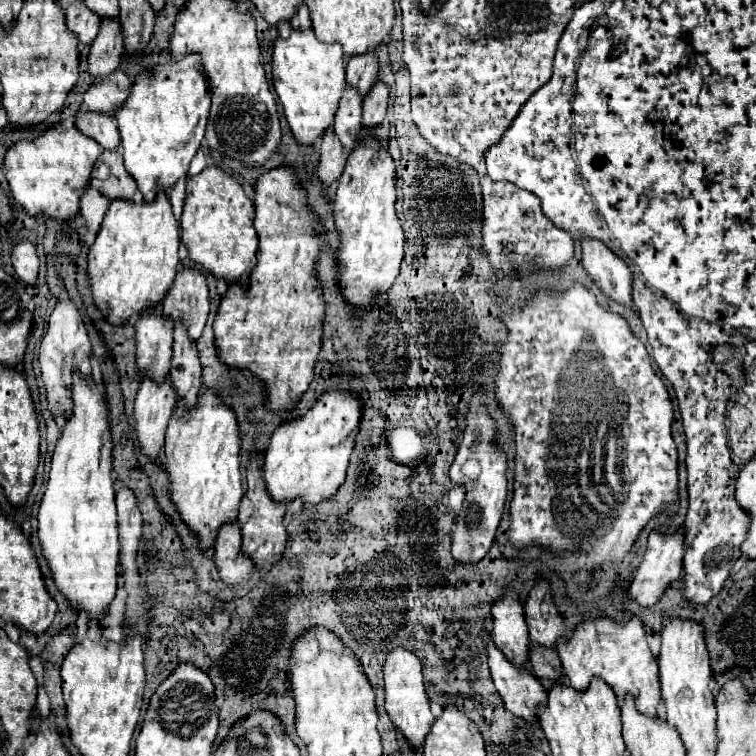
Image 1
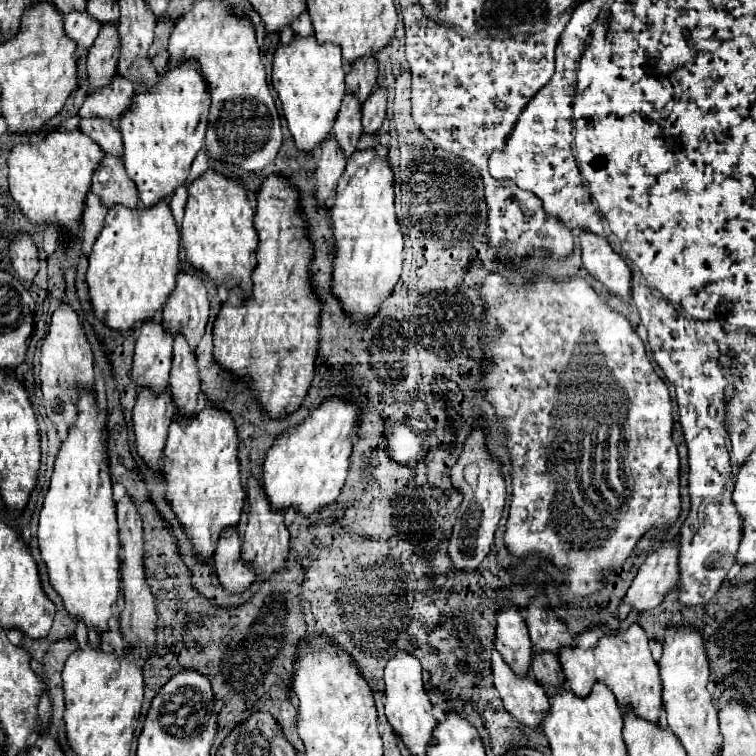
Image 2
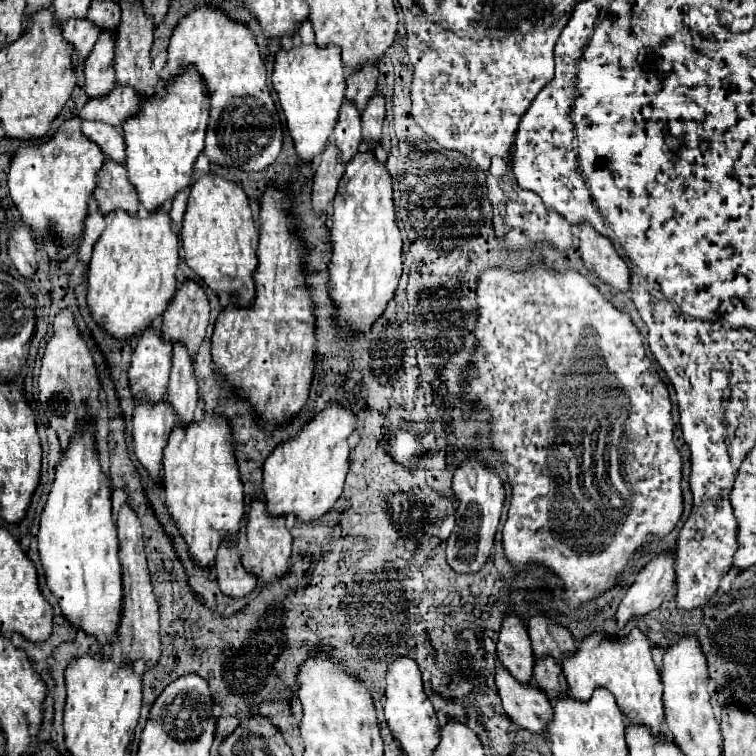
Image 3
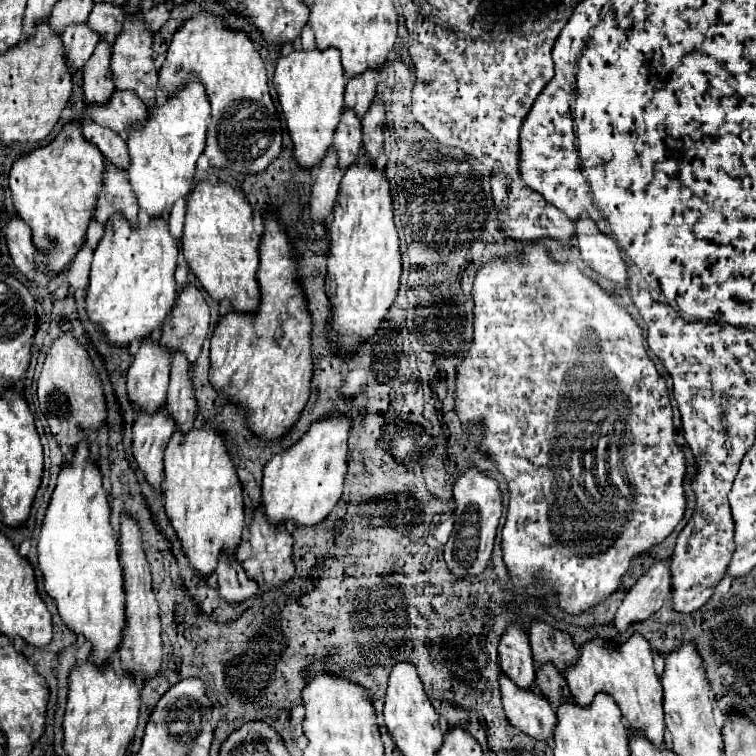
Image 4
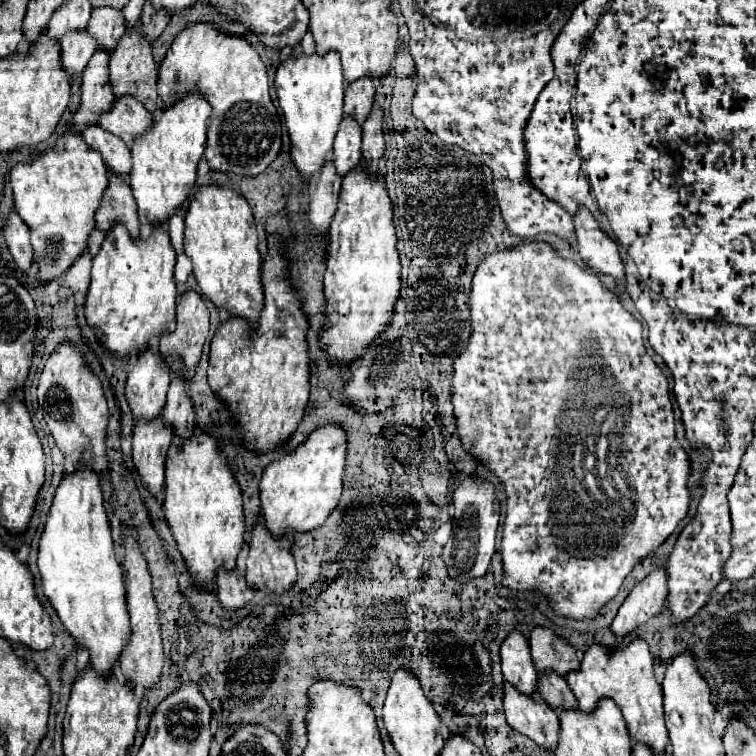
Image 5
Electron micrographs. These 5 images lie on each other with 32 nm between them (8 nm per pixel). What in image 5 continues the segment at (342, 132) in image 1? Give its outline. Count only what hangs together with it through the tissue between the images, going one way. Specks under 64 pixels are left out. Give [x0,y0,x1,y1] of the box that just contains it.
[334,114,362,176]

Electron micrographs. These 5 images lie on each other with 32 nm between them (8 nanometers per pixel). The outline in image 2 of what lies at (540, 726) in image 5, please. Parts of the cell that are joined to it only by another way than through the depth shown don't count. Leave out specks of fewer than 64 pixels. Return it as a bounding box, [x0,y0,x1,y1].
[492,648,550,728]

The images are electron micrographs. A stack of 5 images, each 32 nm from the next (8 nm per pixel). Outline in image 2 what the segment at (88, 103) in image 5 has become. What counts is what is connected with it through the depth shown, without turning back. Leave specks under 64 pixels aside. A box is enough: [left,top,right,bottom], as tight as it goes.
[86,26,118,90]

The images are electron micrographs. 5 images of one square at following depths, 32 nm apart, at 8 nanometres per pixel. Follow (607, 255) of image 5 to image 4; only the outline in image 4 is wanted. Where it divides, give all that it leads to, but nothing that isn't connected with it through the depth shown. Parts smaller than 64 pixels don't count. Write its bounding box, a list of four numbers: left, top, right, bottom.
[576,216,628,288]

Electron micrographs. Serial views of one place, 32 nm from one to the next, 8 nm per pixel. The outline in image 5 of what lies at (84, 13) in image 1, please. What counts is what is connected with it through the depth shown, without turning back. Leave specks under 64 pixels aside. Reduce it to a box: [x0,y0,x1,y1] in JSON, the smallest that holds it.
[60,30,96,78]

